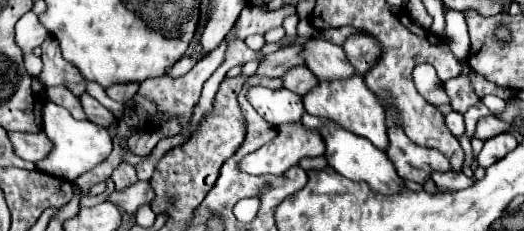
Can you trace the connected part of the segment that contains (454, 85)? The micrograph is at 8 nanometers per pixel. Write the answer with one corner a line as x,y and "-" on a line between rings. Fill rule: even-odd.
461,75
447,81
445,91
451,97
453,111
459,111
459,113
465,113
469,107
473,107
479,101
475,91
471,89
471,81
467,81
467,77
461,77

